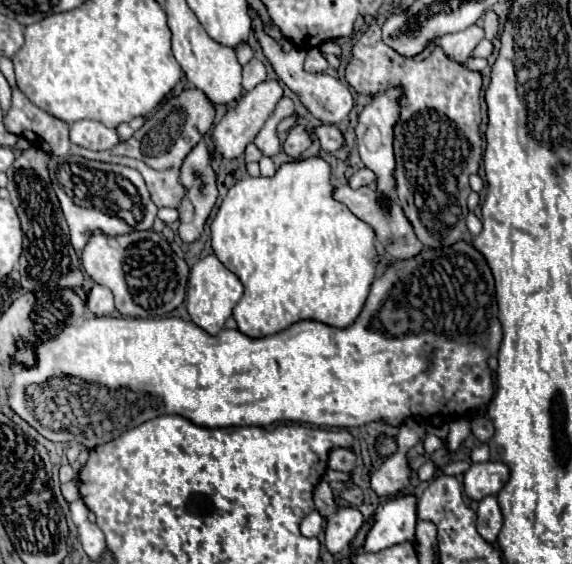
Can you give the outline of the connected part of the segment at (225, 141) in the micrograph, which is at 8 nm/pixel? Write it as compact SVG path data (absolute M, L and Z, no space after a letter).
M265 80L261 84L257 84L253 90L249 90L235 108L231 108L223 120L215 126L213 132L213 142L215 142L215 150L217 154L225 156L225 158L237 158L245 152L247 144L251 144L257 136L257 132L263 128L263 124L267 122L267 118L275 112L277 102L283 98L283 88L279 84L279 80Z

